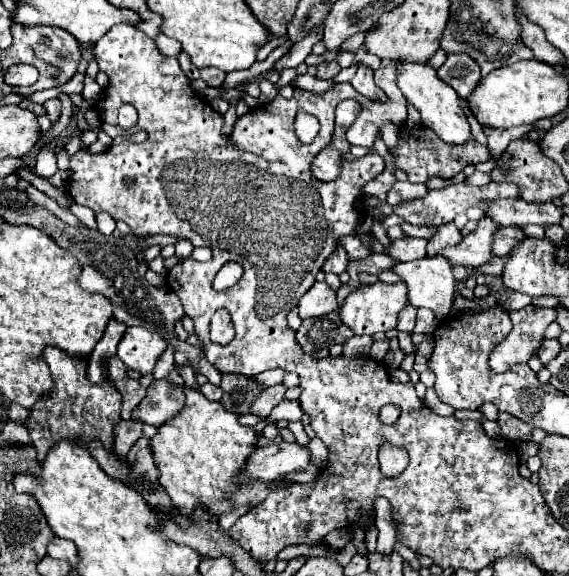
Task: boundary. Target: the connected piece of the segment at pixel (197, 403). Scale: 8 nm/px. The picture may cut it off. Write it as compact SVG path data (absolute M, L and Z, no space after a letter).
M185 386L185 406L183 406L183 410L175 418L163 422L157 428L157 434L149 440L151 440L153 460L155 460L155 466L159 470L159 484L165 488L173 506L177 506L177 510L181 514L187 514L187 516L193 514L193 508L199 502L199 504L207 506L215 516L221 516L223 512L233 510L241 504L251 504L255 508L263 502L263 496L269 494L265 482L255 482L255 484L251 484L251 482L249 484L235 484L233 482L233 474L237 474L245 466L247 456L255 450L257 434L251 428L241 426L237 422L237 414L227 412L221 406L221 402L207 400L195 388Z

